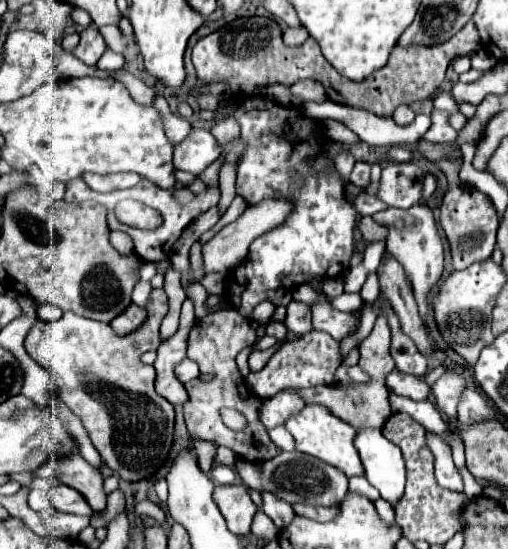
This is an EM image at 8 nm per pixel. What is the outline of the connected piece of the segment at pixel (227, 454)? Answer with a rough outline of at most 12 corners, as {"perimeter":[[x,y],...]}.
{"perimeter":[[219,447],[215,465],[235,465],[231,449]]}

